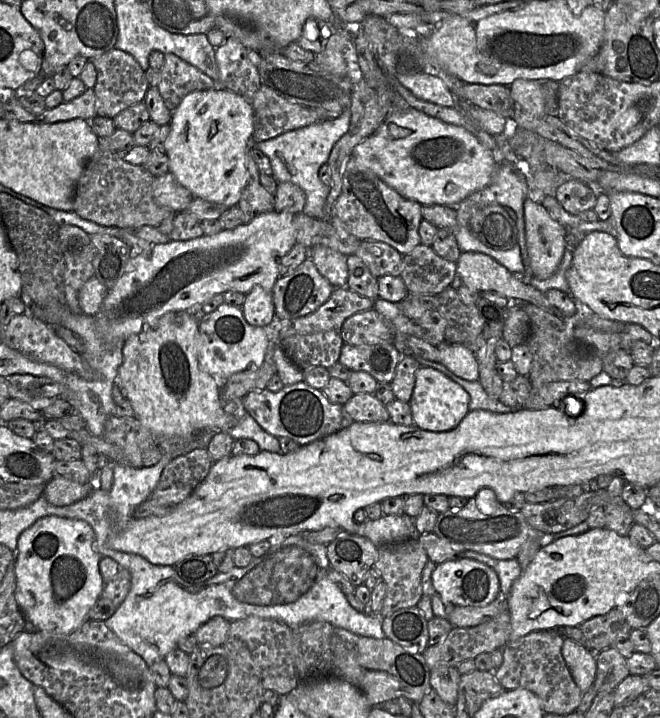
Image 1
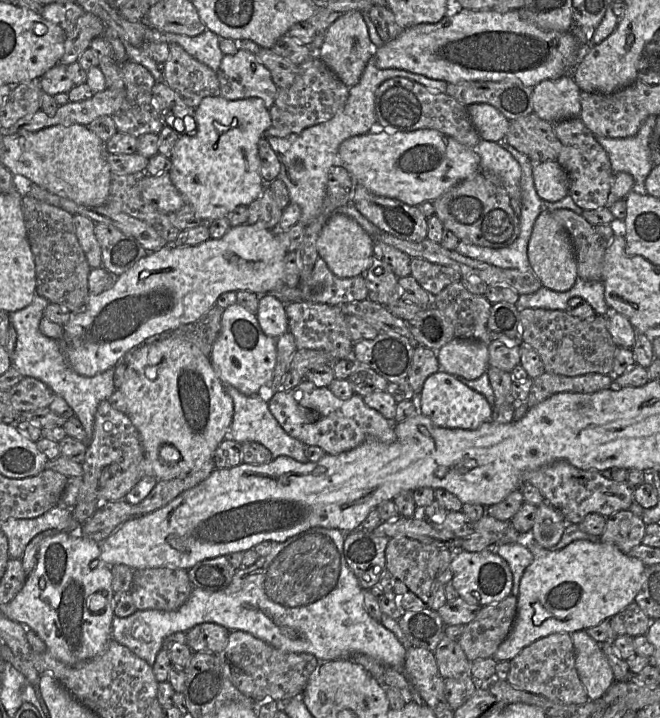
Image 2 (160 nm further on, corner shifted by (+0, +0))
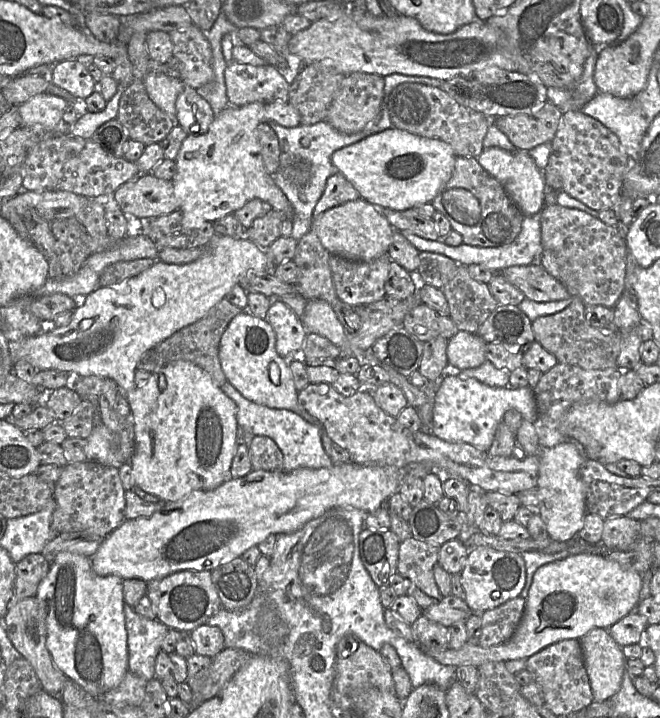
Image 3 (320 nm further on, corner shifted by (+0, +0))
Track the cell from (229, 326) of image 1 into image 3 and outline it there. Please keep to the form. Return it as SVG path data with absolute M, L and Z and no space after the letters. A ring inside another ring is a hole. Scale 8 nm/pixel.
M247 310L236 315L221 337L218 357L227 382L244 398L269 408L292 411L307 422L317 424L317 420L298 402L289 362L278 355L275 332L267 321Z

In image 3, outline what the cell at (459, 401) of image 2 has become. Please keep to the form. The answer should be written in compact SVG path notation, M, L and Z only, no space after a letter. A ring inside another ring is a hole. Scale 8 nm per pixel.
M448 371L441 378L436 391L431 433L443 441L469 444L477 450L488 452L498 425L503 422L505 412L510 409L517 410L523 420L538 426L538 412L532 388L490 387L475 378L462 379Z

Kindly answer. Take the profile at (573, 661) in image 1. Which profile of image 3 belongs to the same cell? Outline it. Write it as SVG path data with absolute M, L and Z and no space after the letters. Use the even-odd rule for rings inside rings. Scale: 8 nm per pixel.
M593 628L580 639L585 667L589 676L594 701L605 701L620 689L625 663L628 660L622 647L612 638L608 629Z

